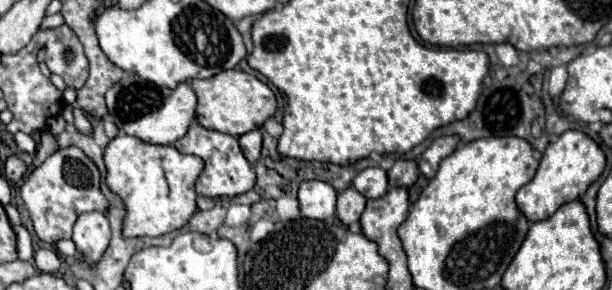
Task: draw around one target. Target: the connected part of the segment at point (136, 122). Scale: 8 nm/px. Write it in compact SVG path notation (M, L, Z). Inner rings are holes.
M128 71L116 85L106 91L106 109L112 123L122 133L152 145L172 145L176 139L184 137L188 125L194 121L194 107L196 95L188 83L180 83L178 87L168 89Z

